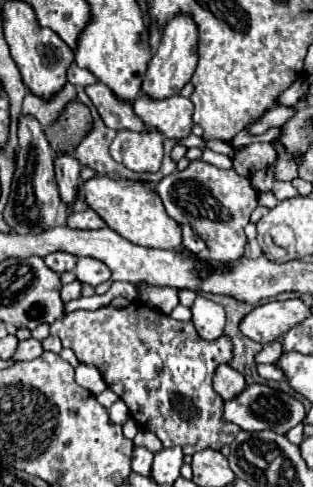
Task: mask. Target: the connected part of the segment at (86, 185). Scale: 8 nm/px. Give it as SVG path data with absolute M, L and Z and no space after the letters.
M95 175L89 181L83 181L77 189L77 195L85 199L89 209L93 209L107 227L111 227L121 237L129 239L141 247L157 247L157 249L177 249L181 247L181 227L173 223L165 213L165 207L155 191L147 191L141 181L113 181L105 175Z

